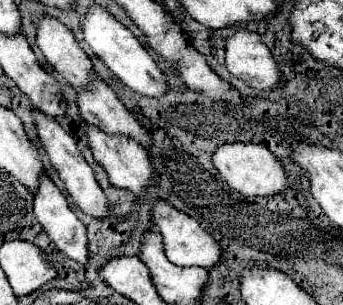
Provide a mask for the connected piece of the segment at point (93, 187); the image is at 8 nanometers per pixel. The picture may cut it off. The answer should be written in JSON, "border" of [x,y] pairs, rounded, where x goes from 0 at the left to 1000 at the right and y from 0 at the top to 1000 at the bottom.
{"border":[[[99,364],[99,384],[105,384],[105,423],[111,423],[117,469],[128,475],[128,495],[140,502],[163,561],[175,567],[175,587],[192,600],[192,620],[198,620],[204,646],[216,652],[216,666],[227,672],[227,685],[274,718],[309,718],[315,711],[315,652],[309,652],[297,613],[286,607],[268,548],[251,534],[245,508],[227,495],[222,456],[204,436],[192,436],[157,390],[140,390],[128,370]]]}

